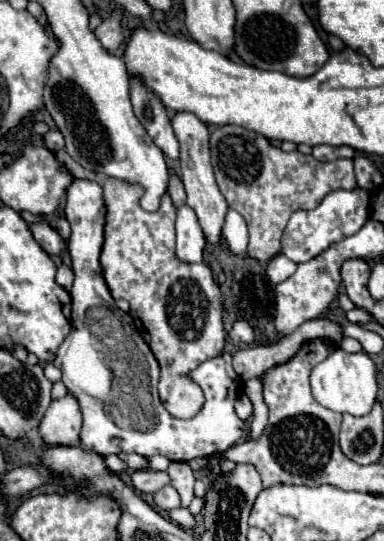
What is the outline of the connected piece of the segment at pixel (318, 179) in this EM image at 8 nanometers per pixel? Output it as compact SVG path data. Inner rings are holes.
M221 126L211 134L211 162L217 186L229 208L237 210L249 226L249 256L267 262L281 252L281 234L295 210L313 210L331 190L357 188L353 160L319 162L299 150L283 152L267 142L265 136L241 126Z

